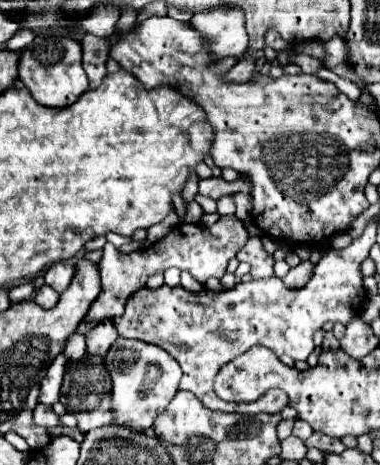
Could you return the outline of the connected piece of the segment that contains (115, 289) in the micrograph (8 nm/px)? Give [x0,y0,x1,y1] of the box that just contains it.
[78,216,248,334]

